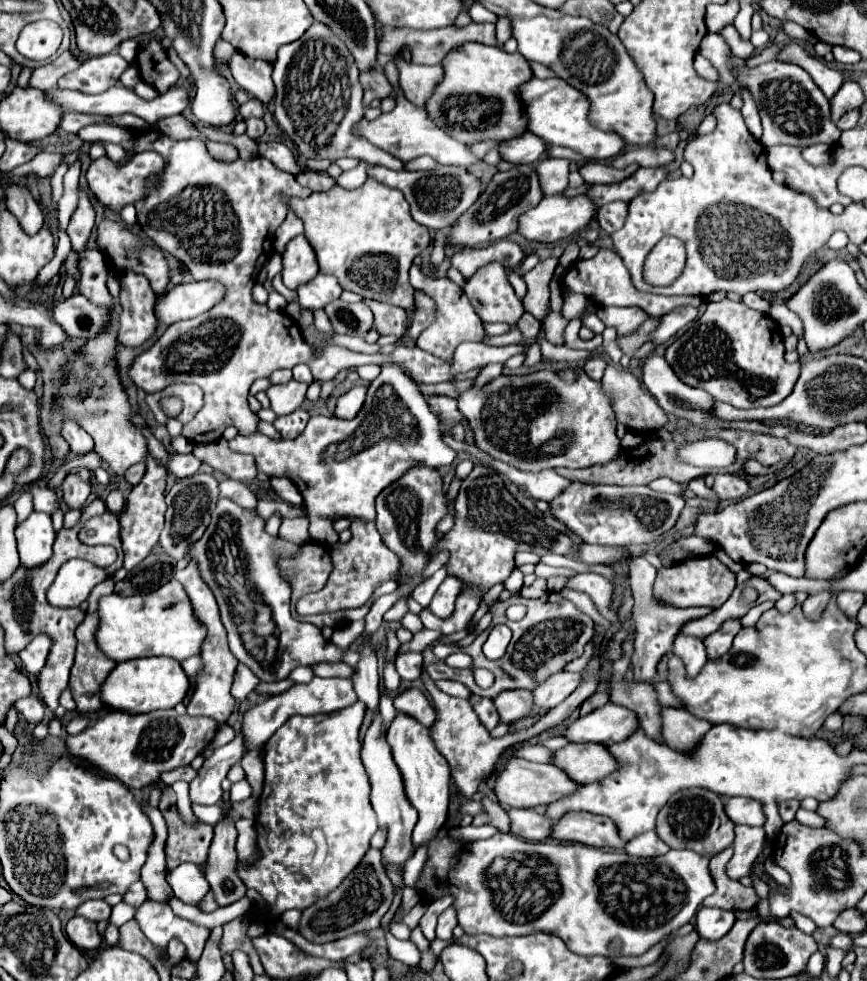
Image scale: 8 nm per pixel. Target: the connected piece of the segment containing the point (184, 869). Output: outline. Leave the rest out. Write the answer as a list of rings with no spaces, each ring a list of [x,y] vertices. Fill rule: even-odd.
[[[184,863],[168,873],[168,883],[174,891],[174,897],[188,905],[198,905],[198,901],[210,891],[210,885],[198,865]]]

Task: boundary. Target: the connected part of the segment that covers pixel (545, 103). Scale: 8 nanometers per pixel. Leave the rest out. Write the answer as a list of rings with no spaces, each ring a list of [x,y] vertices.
[[[532,77],[530,81],[526,81],[526,85],[520,85],[520,97],[522,97],[524,113],[528,119],[528,131],[538,135],[546,143],[568,147],[590,161],[612,159],[622,151],[624,141],[616,133],[604,133],[586,121],[588,99],[584,93],[576,91],[566,81],[558,77],[552,77],[552,79]]]

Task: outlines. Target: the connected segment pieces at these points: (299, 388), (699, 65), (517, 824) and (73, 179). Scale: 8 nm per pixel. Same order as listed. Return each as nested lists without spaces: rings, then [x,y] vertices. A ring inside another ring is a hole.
[[[292,379],[286,385],[272,385],[266,391],[266,395],[268,395],[276,415],[288,415],[288,413],[296,411],[304,403],[306,391],[308,391],[308,385]]]
[[[696,55],[696,59],[694,59],[694,69],[696,69],[696,73],[700,73],[700,77],[704,77],[706,81],[718,81],[716,69],[714,69],[702,55]]]
[[[508,809],[510,833],[526,841],[544,841],[550,835],[552,821],[532,809]]]
[[[74,161],[64,175],[64,195],[58,201],[58,221],[62,231],[68,229],[70,217],[78,207],[78,179],[80,179],[80,161]]]

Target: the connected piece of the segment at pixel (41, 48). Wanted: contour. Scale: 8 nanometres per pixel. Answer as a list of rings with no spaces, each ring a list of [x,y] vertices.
[[[36,21],[22,29],[16,49],[26,58],[46,61],[57,52],[62,39],[62,29],[56,23]]]

